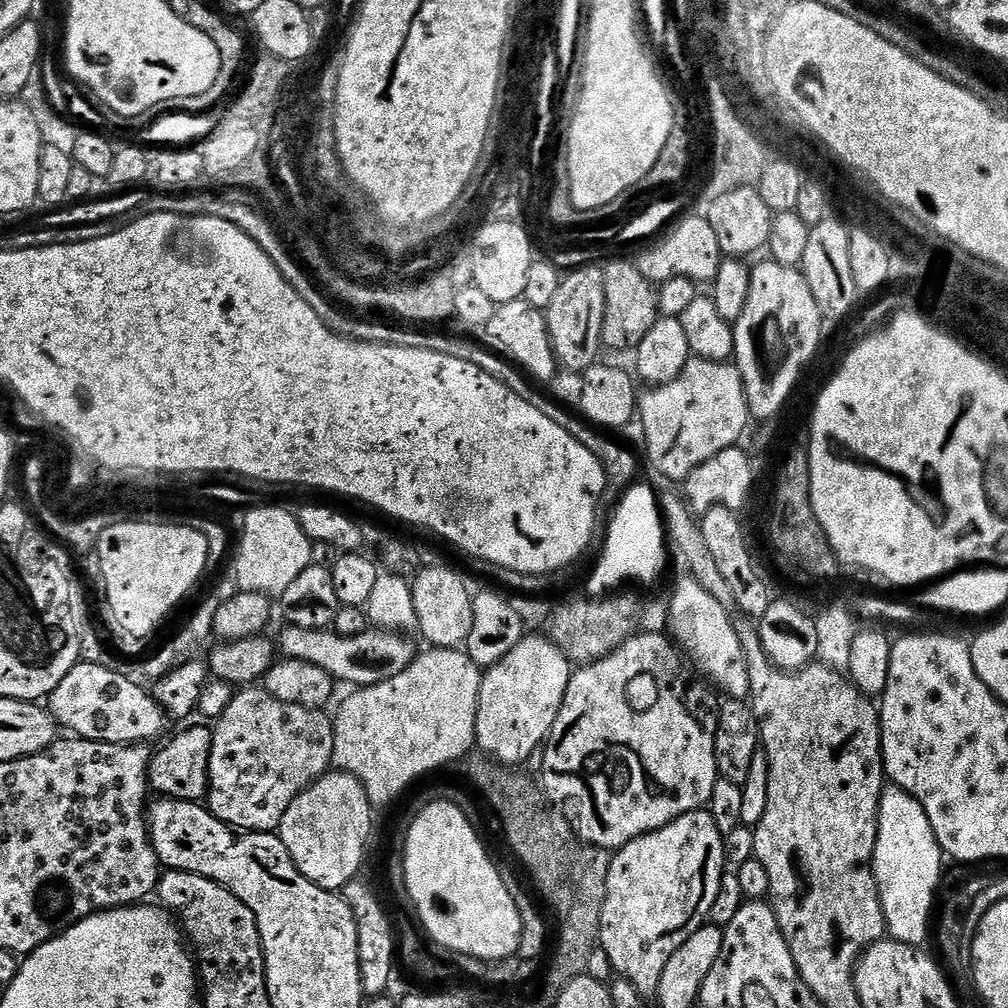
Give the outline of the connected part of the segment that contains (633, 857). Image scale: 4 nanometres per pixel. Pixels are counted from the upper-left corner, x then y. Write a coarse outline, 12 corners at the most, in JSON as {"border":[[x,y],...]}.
{"border":[[712,813],[612,856],[598,944],[655,997],[726,871]]}

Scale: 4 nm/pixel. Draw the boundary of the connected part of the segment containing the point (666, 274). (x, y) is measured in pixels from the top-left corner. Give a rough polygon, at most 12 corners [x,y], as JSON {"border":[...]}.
{"border":[[685,215],[635,257],[659,286],[715,281],[722,263],[707,215]]}

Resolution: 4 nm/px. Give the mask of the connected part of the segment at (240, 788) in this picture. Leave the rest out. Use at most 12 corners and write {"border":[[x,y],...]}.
{"border":[[237,691],[214,722],[206,807],[276,832],[333,767],[327,711]]}

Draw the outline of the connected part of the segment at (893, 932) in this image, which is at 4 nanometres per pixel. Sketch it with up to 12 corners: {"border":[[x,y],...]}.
{"border":[[880,796],[872,872],[886,932],[930,936],[940,843],[916,797]]}

